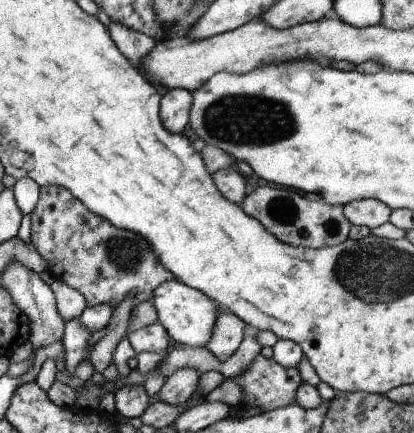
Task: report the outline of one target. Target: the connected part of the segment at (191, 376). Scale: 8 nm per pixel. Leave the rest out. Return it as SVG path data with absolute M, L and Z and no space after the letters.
M192 369L175 371L173 376L164 381L156 399L172 406L185 406L189 397L198 389L199 377L200 374Z

